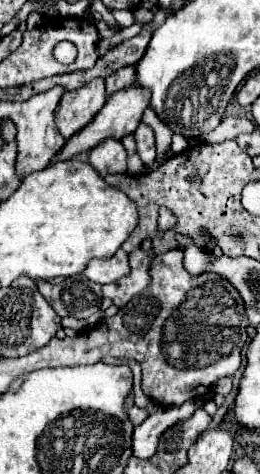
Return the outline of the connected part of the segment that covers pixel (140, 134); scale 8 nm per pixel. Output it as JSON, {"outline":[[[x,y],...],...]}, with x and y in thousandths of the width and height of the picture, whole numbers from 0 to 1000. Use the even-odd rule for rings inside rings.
{"outline":[[[538,264],[515,281],[523,293],[523,323],[538,327],[562,352],[592,348],[600,340],[600,306],[592,306],[592,276],[569,264]]]}

